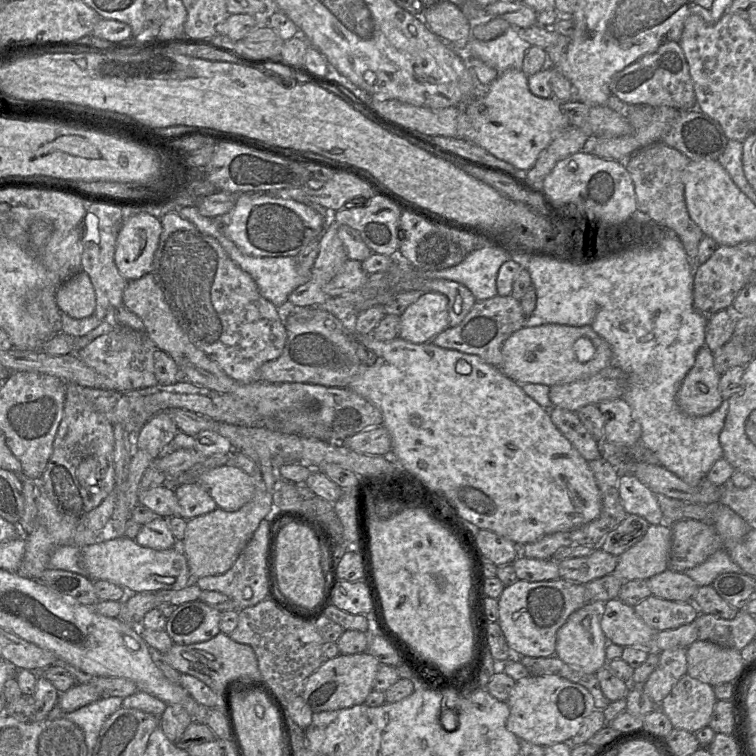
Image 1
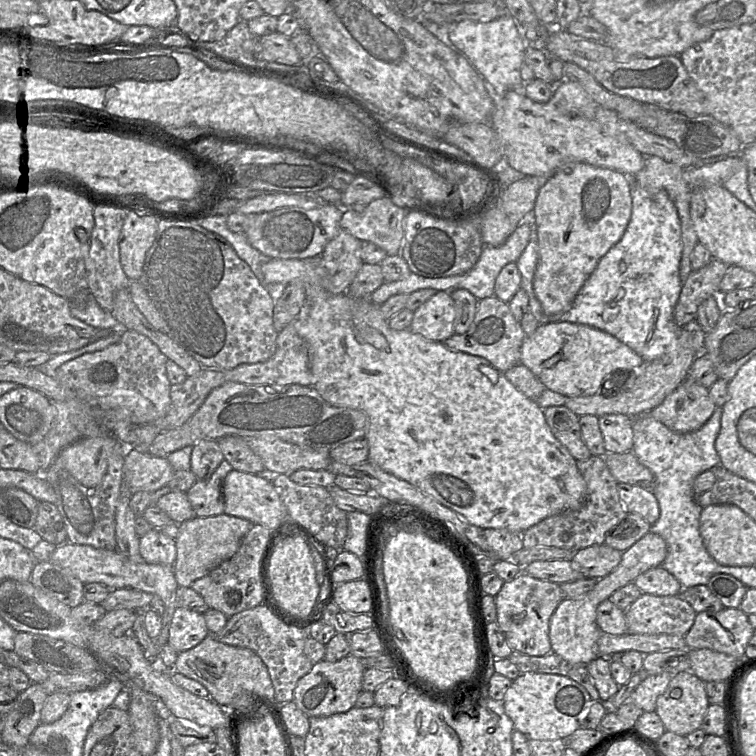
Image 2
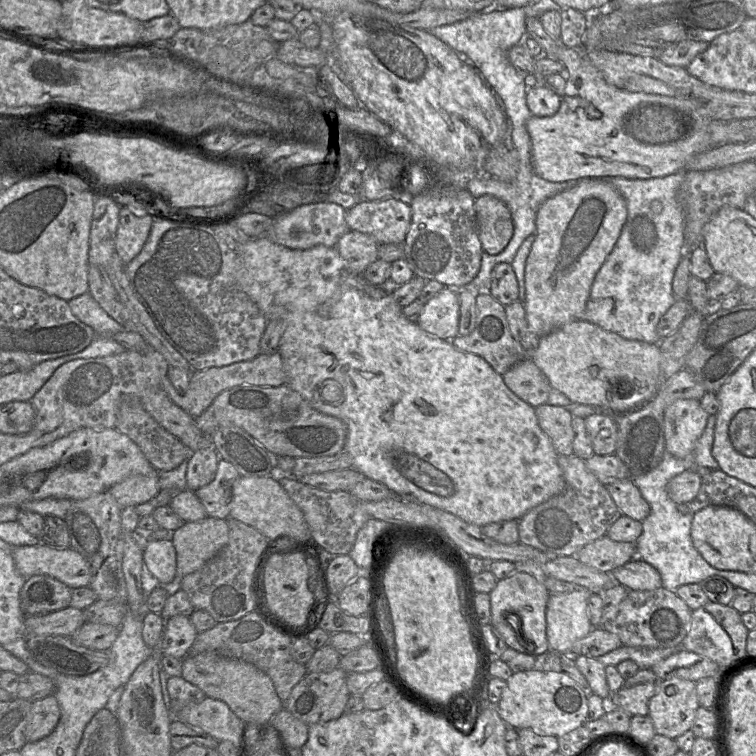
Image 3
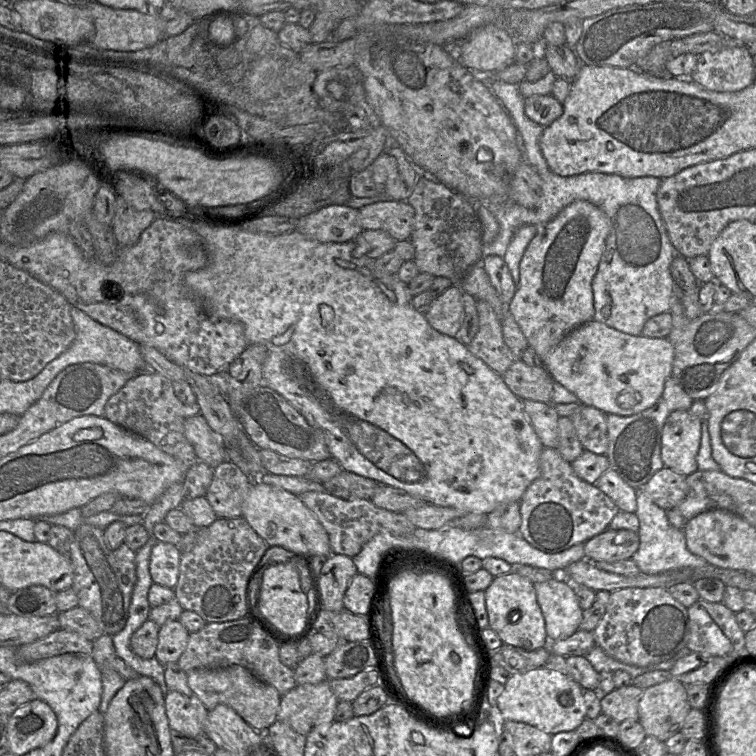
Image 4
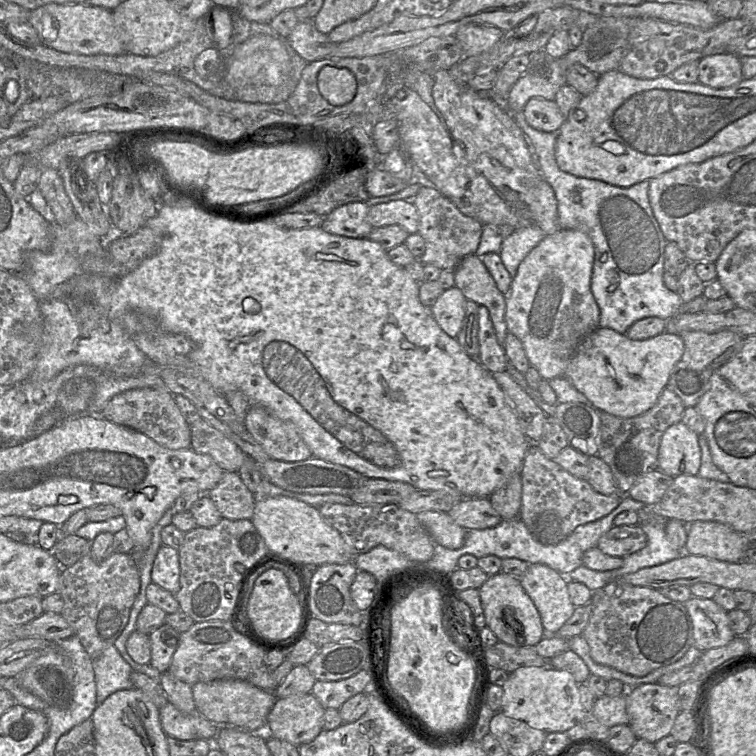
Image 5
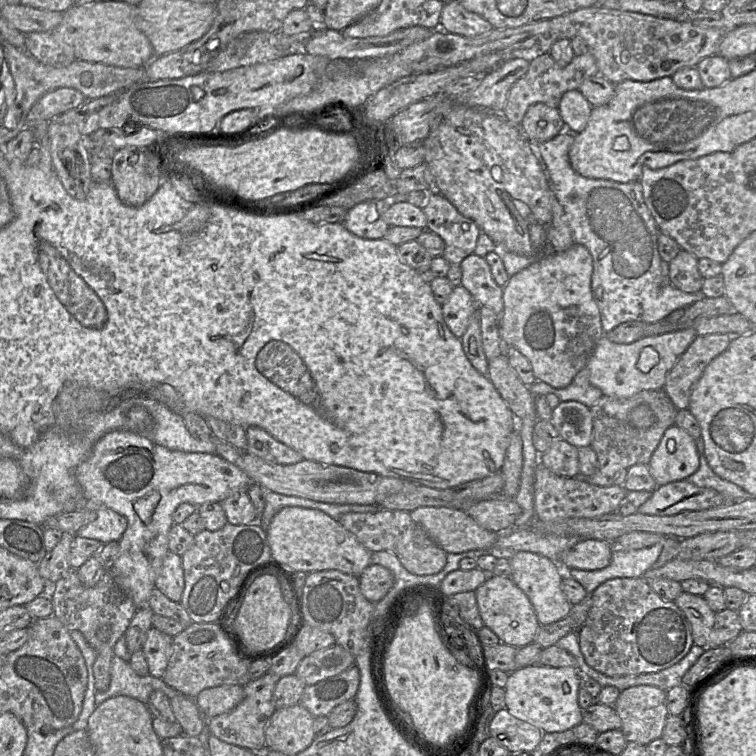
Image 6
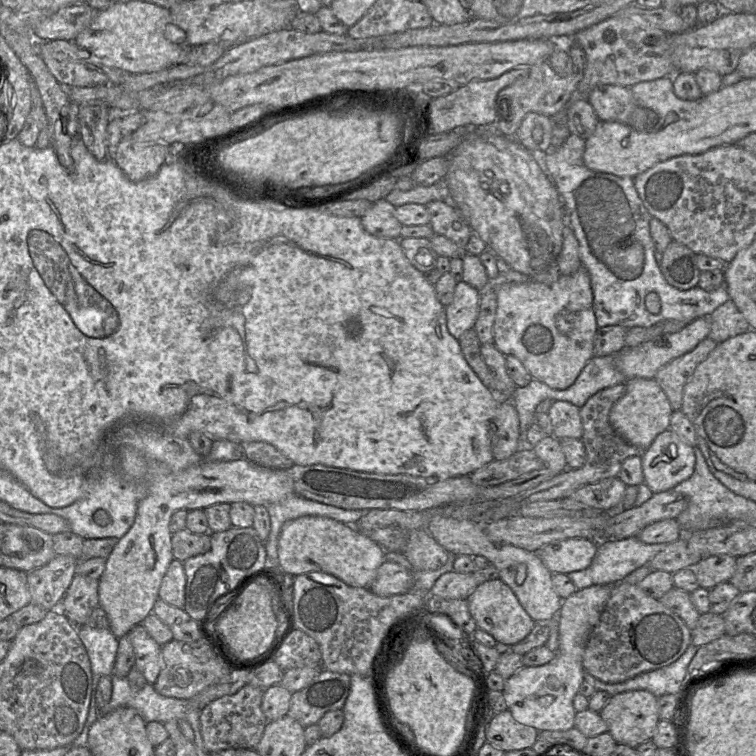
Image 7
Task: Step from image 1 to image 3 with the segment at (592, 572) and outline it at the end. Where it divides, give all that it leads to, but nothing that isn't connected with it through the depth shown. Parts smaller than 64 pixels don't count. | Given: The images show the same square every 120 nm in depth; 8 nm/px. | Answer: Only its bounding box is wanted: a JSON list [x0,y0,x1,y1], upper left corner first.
[576,535,637,573]

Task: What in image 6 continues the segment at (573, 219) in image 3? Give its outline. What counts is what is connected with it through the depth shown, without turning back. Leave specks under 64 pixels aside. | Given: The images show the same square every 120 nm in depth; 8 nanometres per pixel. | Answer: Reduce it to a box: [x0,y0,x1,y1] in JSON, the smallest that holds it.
[499,243,604,388]

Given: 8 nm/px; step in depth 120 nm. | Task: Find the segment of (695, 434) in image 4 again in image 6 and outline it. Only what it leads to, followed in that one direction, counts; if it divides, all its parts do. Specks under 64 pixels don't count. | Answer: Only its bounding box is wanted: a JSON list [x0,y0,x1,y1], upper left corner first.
[647,426,700,486]

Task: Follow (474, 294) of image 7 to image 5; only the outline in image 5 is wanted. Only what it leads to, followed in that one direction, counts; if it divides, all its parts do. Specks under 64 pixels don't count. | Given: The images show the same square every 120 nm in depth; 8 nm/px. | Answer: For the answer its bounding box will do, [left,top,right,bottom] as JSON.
[430,286,467,338]

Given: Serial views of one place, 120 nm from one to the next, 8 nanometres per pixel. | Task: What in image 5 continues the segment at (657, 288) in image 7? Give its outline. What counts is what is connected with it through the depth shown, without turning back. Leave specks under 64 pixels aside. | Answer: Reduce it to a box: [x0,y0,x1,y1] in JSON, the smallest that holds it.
[504,108,683,334]

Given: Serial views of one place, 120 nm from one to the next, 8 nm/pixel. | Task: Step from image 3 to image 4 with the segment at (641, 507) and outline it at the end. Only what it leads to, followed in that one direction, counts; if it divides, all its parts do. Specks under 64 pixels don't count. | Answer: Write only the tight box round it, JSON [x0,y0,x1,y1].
[595,468,637,513]

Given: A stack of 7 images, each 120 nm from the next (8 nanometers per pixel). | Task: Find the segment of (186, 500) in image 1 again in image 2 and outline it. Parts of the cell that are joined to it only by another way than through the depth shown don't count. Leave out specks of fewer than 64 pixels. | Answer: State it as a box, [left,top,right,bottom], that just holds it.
[186,459,232,517]

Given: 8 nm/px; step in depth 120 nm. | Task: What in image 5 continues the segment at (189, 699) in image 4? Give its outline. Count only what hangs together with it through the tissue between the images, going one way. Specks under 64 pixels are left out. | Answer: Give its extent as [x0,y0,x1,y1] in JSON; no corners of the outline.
[159,702,219,742]

